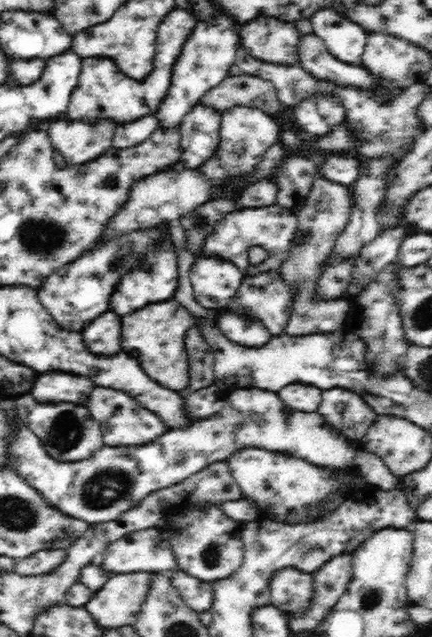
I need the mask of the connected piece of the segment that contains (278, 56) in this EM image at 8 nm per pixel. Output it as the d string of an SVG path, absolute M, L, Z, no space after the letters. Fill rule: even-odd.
M261 17L238 26L240 44L259 60L298 65L299 31L292 22Z

